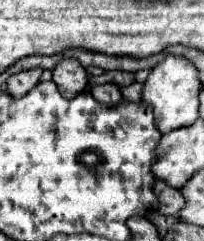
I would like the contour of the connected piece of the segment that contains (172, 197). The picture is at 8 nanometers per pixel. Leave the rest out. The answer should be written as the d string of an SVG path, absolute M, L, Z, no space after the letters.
M157 180L153 184L153 190L155 190L155 196L159 198L159 206L157 206L159 214L175 216L179 212L179 208L183 208L185 200L183 200L183 196L181 196L181 192L177 188L171 188L165 182Z

